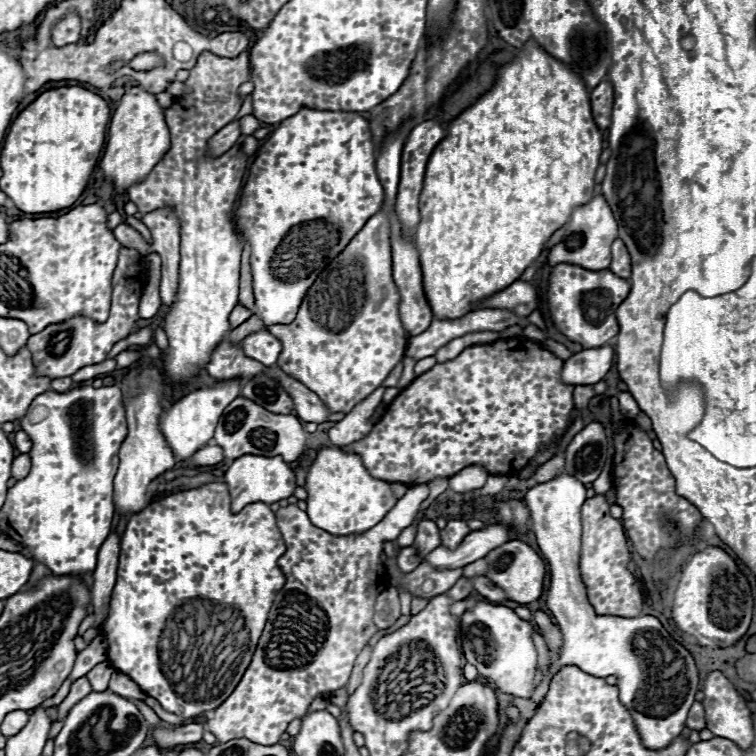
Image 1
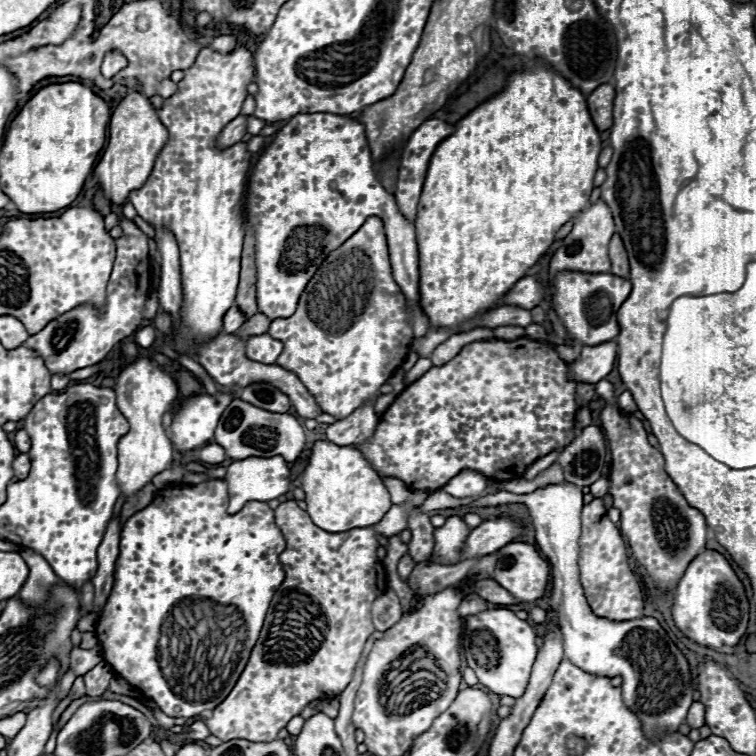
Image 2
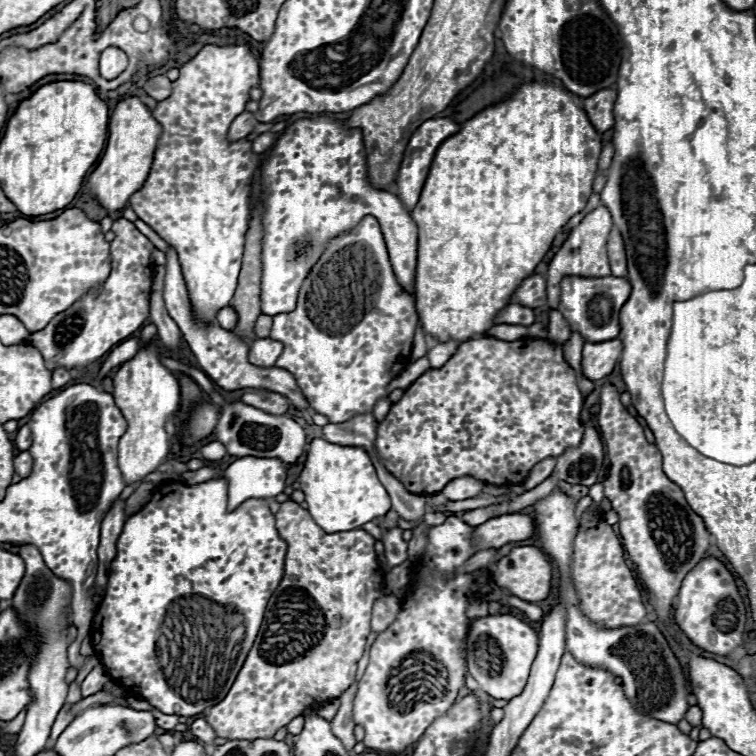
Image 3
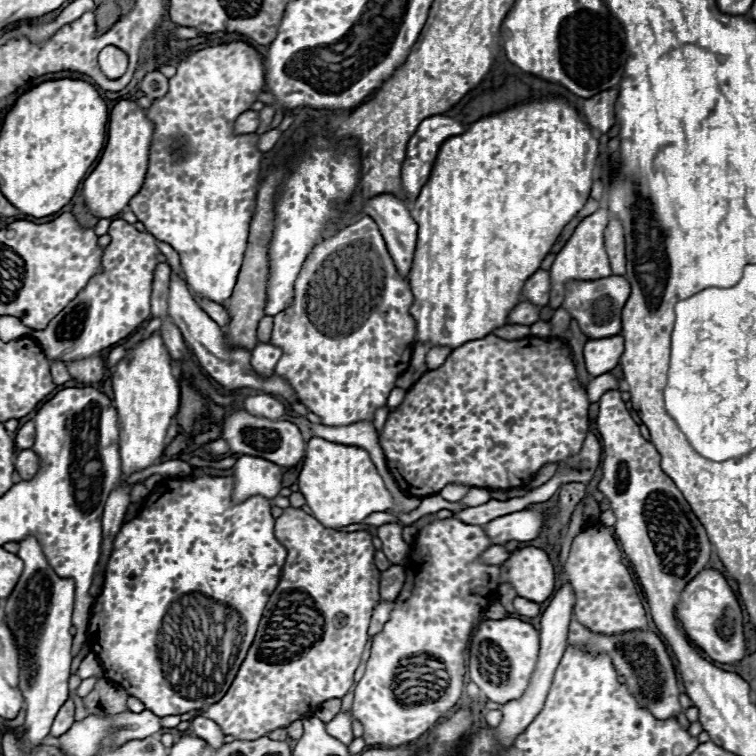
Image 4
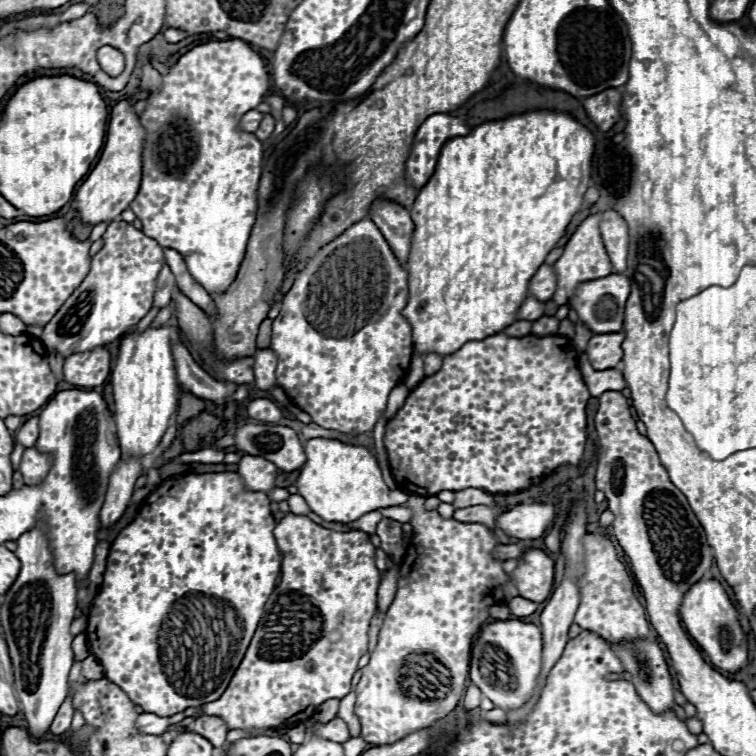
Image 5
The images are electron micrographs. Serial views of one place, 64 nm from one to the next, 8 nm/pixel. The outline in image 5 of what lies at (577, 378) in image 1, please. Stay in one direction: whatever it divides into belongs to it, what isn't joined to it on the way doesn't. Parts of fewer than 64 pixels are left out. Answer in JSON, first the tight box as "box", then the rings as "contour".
{"box":[586,330,624,370],"contour":[[[624,330],[592,336],[586,348],[592,368],[594,370],[614,368],[622,360],[622,348],[620,348],[622,340],[624,340]]]}

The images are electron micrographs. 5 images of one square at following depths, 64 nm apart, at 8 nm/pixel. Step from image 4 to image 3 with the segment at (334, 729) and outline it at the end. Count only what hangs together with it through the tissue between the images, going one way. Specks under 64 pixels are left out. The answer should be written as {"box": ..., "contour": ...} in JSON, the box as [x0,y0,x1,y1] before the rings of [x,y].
{"box":[330,684,356,750],"contour":[[[352,684],[342,696],[340,696],[340,710],[338,714],[332,718],[330,726],[334,736],[338,736],[342,740],[342,744],[352,750],[352,746],[356,744],[354,740],[354,720],[352,720],[352,700],[354,700],[354,692],[356,692],[356,684]]]}

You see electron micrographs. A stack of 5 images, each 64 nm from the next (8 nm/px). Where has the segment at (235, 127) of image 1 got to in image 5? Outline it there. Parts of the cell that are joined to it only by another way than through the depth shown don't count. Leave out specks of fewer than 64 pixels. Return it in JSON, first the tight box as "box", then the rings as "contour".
{"box":[240,110,264,132],"contour":[[[250,110],[250,112],[246,112],[246,114],[242,116],[242,122],[240,122],[242,130],[246,130],[246,132],[256,132],[258,126],[260,126],[262,116],[264,116],[264,114],[258,112],[258,110]]]}

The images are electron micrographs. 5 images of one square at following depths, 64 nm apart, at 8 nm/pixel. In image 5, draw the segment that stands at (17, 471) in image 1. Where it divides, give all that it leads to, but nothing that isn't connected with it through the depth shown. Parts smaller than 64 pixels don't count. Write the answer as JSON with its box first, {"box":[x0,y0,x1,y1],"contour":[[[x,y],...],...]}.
{"box":[20,448,50,486],"contour":[[[26,448],[22,462],[20,462],[20,472],[24,476],[26,486],[38,486],[50,472],[50,454],[38,452],[36,448]]]}

